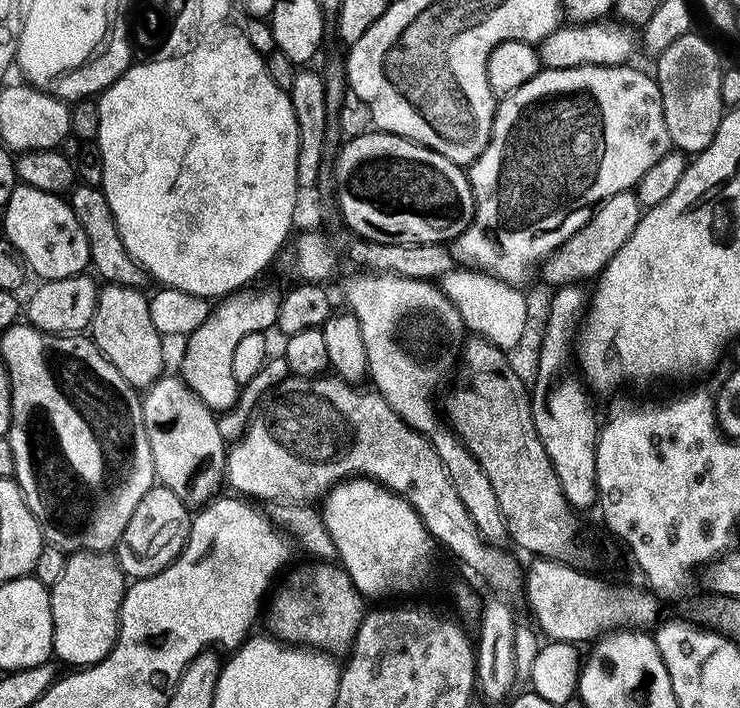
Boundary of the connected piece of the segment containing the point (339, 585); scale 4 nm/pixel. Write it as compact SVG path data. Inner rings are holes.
M309 563L301 568L293 567L287 573L288 581L271 593L266 604L267 631L289 646L311 646L329 654L347 653L366 615L365 597L360 595L350 574L339 563Z

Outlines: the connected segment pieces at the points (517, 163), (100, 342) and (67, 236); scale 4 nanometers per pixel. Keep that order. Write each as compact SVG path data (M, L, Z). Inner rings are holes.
M631 63L618 65L578 65L570 69L552 69L544 68L526 86L518 86L509 96L503 97L497 103L494 122L490 130L490 142L486 150L467 169L468 181L474 194L476 203L476 213L470 222L470 226L461 236L457 236L451 245L450 251L461 265L467 266L473 270L485 272L495 279L501 280L506 284L513 286L524 286L531 276L534 276L533 269L537 267L548 254L558 246L562 246L568 239L569 229L564 229L563 224L571 218L575 212L580 212L583 208L591 209L599 205L601 200L610 198L619 192L626 192L635 189L636 183L672 148L672 139L666 130L666 118L662 114L662 94L658 90L655 79L648 76L640 68L631 68Z
M105 283L96 294L96 309L92 315L90 338L98 350L116 369L130 387L147 390L157 379L165 375L165 337L150 318L149 297L139 288L123 288L120 284Z
M17 183L14 194L3 205L4 232L9 244L16 247L21 260L40 275L41 281L79 276L89 267L90 246L86 234L74 218L71 203L64 196L55 196L46 190Z

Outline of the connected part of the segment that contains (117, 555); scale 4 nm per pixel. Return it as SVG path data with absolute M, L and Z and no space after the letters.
M154 486L148 491L146 498L138 502L134 514L130 514L130 522L126 522L126 530L114 549L114 559L119 564L120 571L132 580L144 580L158 574L179 556L188 540L191 525L190 508L182 499L173 490Z

